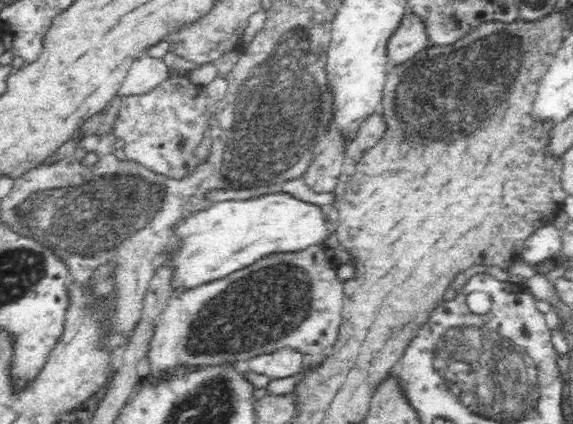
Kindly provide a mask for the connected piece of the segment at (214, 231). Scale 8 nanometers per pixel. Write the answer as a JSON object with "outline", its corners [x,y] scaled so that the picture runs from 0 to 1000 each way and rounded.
{"outline":[[[483,450],[442,469],[382,474],[363,493],[337,500],[305,535],[304,559],[319,561],[319,583],[302,601],[302,675],[335,679],[424,634],[464,601],[529,592],[562,575],[581,550],[572,498],[557,479]]]}

